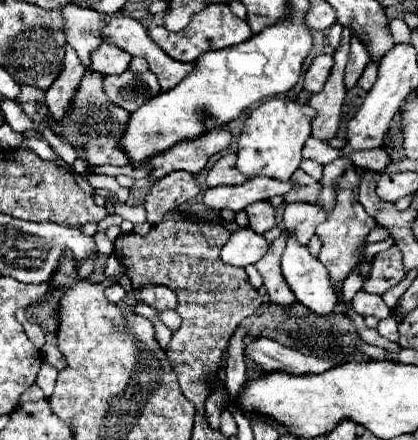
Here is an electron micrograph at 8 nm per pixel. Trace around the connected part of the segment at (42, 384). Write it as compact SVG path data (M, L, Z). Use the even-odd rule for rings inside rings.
M44 361L41 369L37 375L36 384L43 390L45 396L48 398L52 395L59 371L51 364Z

